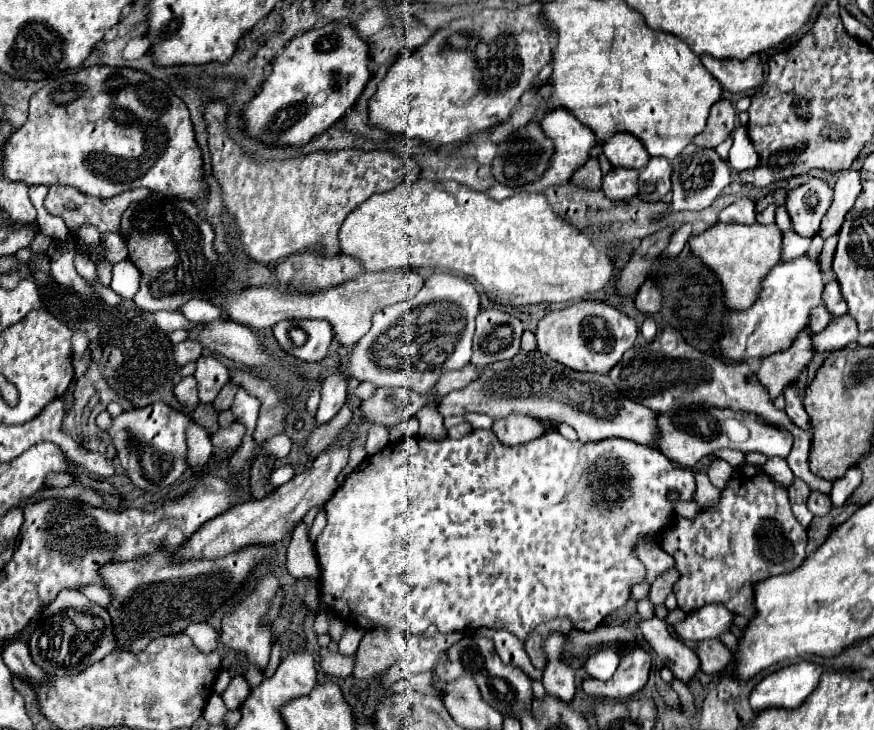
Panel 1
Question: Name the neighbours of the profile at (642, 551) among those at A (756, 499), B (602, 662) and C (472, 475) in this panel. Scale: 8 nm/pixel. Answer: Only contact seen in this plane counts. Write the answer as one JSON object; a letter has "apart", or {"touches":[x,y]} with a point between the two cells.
{"A":{"touches":[667,553]},"B":"apart","C":{"touches":[639,558]}}

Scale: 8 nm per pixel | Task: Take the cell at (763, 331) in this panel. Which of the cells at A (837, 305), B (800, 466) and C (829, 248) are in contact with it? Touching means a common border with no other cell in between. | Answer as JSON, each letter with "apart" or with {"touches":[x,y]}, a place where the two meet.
{"A":{"touches":[823,290]},"B":{"touches":[738,361]},"C":{"touches":[819,267]}}

